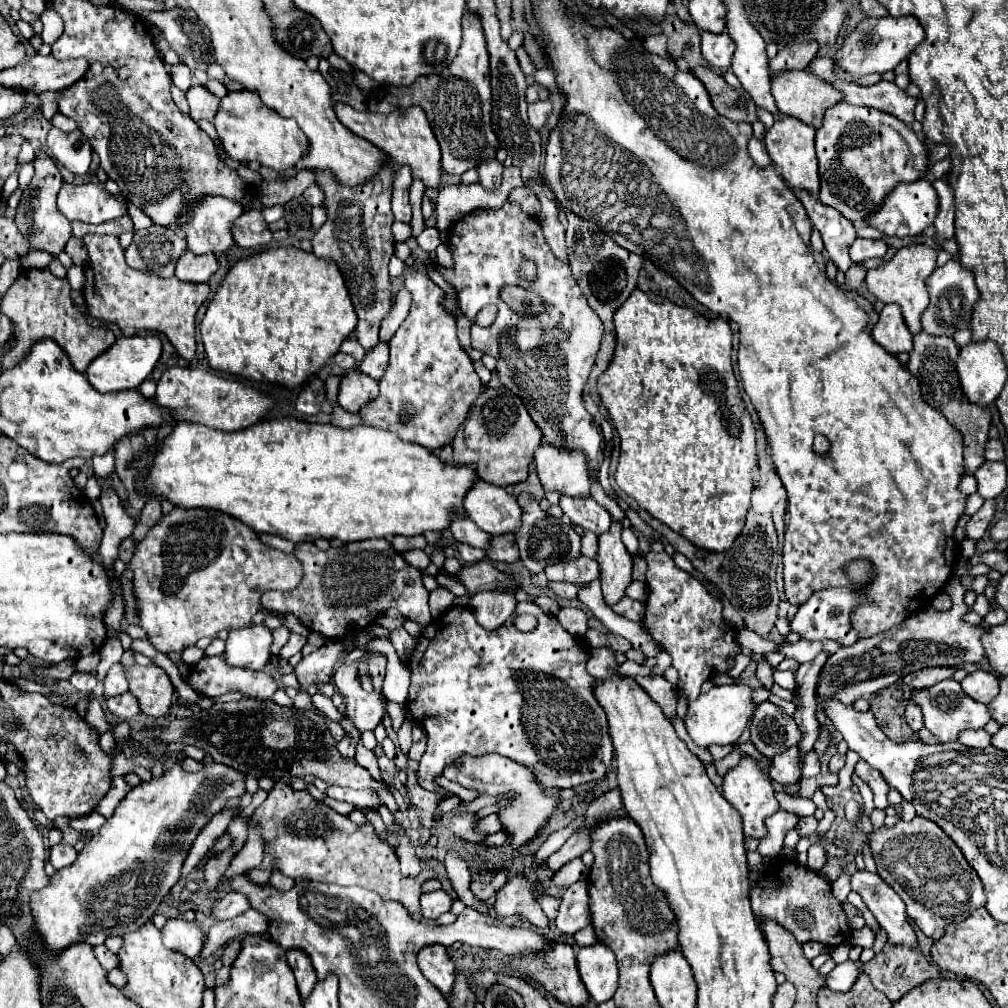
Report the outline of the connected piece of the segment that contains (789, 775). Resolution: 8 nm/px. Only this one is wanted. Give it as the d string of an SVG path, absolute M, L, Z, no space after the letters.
M790 746L772 758L770 776L772 776L772 780L776 780L780 784L792 784L792 782L798 782L802 778L796 746Z

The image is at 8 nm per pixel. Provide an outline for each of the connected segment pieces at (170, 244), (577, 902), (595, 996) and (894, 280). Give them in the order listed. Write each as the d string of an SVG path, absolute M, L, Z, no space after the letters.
M152 224L146 230L134 232L132 244L126 248L126 264L160 278L172 278L184 250L186 242L182 242L182 236L172 228Z
M576 882L562 896L560 910L556 916L556 926L566 936L574 936L574 932L578 932L580 928L586 928L588 924L590 924L588 886L586 882Z
M594 944L580 948L576 960L590 998L598 1004L610 1000L618 988L618 964L614 960L614 952L604 944Z
M912 244L896 250L896 254L880 264L878 268L872 268L866 272L866 284L868 290L884 304L898 304L902 308L904 322L912 334L918 334L920 328L920 314L926 310L928 304L928 292L926 292L926 278L934 272L936 268L936 250L924 244Z

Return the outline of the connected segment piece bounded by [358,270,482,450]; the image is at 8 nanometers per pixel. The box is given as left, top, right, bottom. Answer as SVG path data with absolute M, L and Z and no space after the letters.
M408 270L404 286L412 294L412 308L398 332L390 338L390 362L380 380L380 394L360 408L362 424L390 430L402 442L414 442L428 450L452 442L472 402L482 392L482 382L472 358L456 338L456 318L444 310L444 292L428 274Z

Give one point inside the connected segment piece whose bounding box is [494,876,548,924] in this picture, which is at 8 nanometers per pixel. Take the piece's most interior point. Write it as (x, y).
(515, 898)

